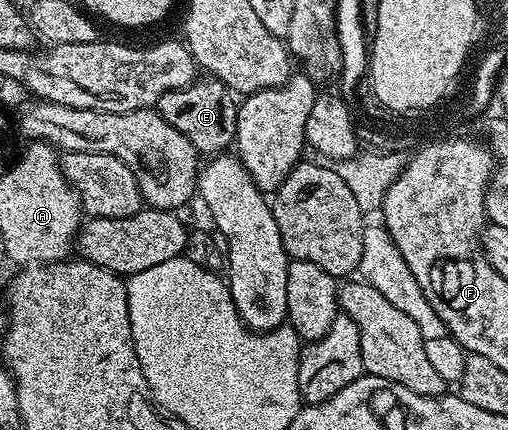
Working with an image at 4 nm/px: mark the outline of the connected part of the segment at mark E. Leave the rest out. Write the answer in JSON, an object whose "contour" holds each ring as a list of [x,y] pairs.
{"contour":[[[204,76],[201,82],[189,81],[178,90],[166,92],[155,104],[155,109],[167,124],[178,128],[201,155],[216,156],[236,141],[236,107],[238,98],[228,86],[213,76]]]}

